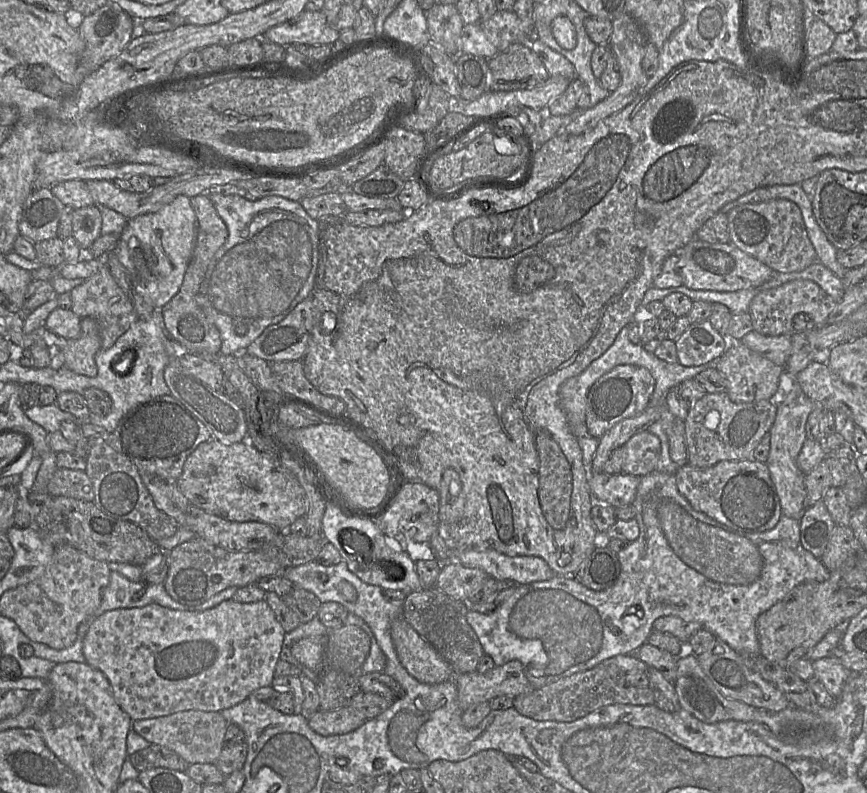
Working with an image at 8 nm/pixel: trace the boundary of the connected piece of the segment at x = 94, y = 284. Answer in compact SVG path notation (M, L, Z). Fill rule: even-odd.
M102 266L69 293L72 301L70 310L80 318L92 317L96 320L101 335L101 348L104 350L112 347L117 339L139 319L132 302L118 286L107 266Z

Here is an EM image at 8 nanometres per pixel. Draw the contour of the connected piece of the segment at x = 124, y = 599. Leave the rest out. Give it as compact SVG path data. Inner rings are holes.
M117 571L110 574L110 581L102 592L102 600L95 617L119 608L139 608L158 604L172 610L189 610L189 607L173 600L163 584L132 582Z

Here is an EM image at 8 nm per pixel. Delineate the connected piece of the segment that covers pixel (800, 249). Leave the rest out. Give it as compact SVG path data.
M787 199L739 205L727 214L730 242L775 273L802 271L817 261L799 207Z

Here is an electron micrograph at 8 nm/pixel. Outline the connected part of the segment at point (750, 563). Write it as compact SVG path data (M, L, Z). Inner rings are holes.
M657 470L645 476L641 476L636 497L630 506L635 510L634 518L638 522L640 534L636 540L630 542L626 548L617 553L621 563L621 572L616 583L610 588L602 591L595 591L581 584L573 576L555 575L553 578L545 581L515 584L513 593L491 614L484 614L473 610L468 611L466 616L467 622L478 636L484 653L494 660L496 666L502 666L512 660L520 661L523 664L524 672L533 690L541 689L562 678L590 670L613 656L620 654L636 654L637 650L647 642L653 630L654 621L663 616L677 616L688 622L696 621L708 631L712 632L717 639L728 644L736 652L759 654L760 644L755 629L755 623L759 615L782 600L798 585L809 581L823 582L830 576L830 571L824 566L820 559L813 556L812 553L802 546L800 540L801 518L797 520L782 515L777 525L766 532L747 533L736 531L714 520L705 513L696 511L679 492L676 485L676 475L659 472ZM633 606L640 608L640 610L637 611L637 613L629 613L629 609Z

